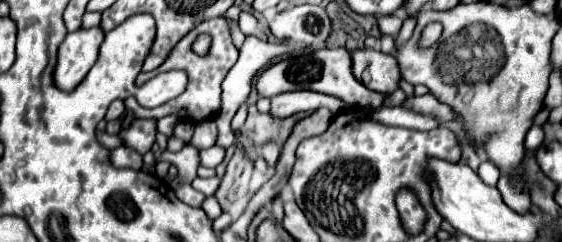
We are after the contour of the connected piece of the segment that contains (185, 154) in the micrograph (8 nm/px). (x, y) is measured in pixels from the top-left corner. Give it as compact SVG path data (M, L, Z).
M185 144L179 152L163 152L160 157L156 159L156 163L159 161L168 161L177 166L179 176L171 182L171 188L175 188L181 180L191 182L191 180L197 176L197 168L199 168L199 148L195 148L193 144Z

